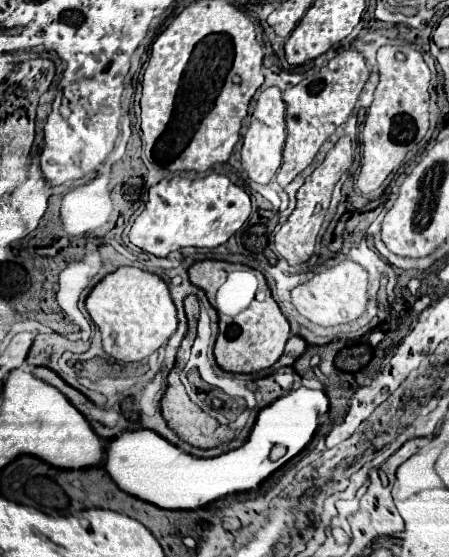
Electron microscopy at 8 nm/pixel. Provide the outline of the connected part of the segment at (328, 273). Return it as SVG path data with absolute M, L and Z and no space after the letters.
M342 260L340 264L316 274L310 282L294 288L292 304L304 318L308 318L310 322L320 324L320 326L338 326L338 324L354 322L366 312L368 274L360 264L356 264L352 260Z

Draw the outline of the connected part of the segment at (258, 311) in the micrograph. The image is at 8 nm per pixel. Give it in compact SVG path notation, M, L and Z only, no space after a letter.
M268 294L264 302L252 302L246 310L236 316L224 316L220 334L214 346L216 362L222 370L234 374L252 374L270 368L284 352L284 344L290 338L290 324L276 300Z

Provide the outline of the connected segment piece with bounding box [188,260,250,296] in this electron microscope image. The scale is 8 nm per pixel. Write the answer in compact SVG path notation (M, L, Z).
M204 260L190 266L190 282L206 292L206 296L216 296L218 288L226 282L230 270L250 270L244 264L228 264L218 260Z

